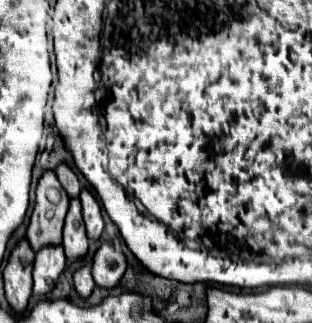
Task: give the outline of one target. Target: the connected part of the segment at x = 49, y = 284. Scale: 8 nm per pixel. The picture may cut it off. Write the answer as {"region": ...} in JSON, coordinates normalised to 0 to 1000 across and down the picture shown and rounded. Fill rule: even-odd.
{"region":[[[199,762],[179,768],[135,768],[128,780],[115,780],[115,805],[109,805],[109,916],[141,916],[154,910],[179,873],[192,842],[212,824],[212,793]]]}

